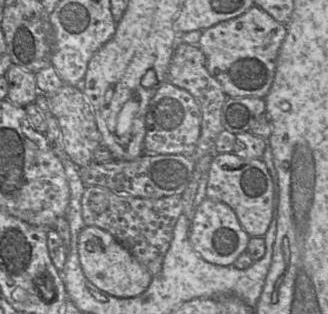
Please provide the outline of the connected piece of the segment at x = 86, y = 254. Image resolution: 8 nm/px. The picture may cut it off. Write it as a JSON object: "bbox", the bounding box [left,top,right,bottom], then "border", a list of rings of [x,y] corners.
{"bbox":[78,226,153,298],"border":[[[85,226],[79,233],[78,254],[84,276],[100,291],[117,298],[142,294],[153,277],[110,233],[96,226]]]}

